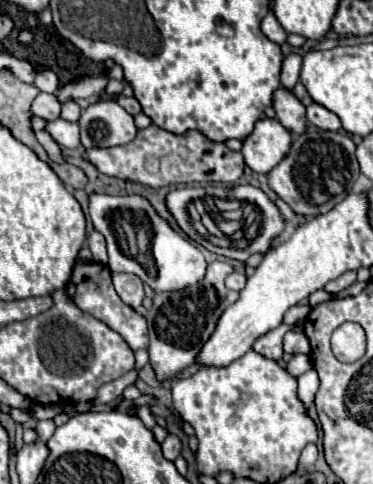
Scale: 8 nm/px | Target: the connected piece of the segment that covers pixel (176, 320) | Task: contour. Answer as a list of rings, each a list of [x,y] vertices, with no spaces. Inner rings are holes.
[[[215,261],[207,267],[207,275],[201,283],[187,287],[183,291],[157,293],[153,299],[153,309],[147,313],[149,323],[149,363],[153,365],[159,379],[167,379],[177,375],[195,363],[195,357],[201,345],[211,337],[219,315],[225,311],[225,277],[233,273],[233,267],[221,261]]]

